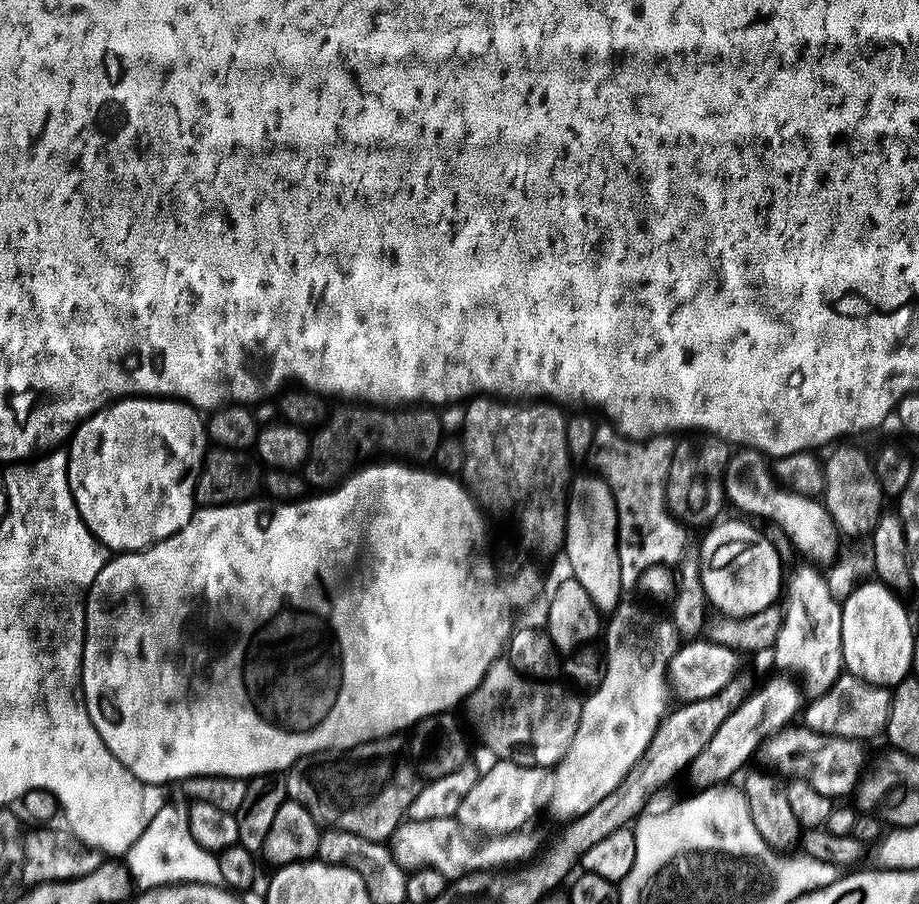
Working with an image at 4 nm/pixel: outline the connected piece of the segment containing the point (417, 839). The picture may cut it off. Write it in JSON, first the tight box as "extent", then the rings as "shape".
{"extent":[390,817,537,882],"shape":[[[453,817],[405,819],[392,832],[390,847],[392,857],[398,862],[398,866],[406,870],[433,868],[451,882],[460,879],[461,876],[468,876],[472,872],[492,872],[503,869],[505,866],[520,866],[531,861],[537,855],[536,836],[528,831],[508,832],[505,836],[481,839],[479,848],[472,841],[475,839],[460,827],[460,821]]]}

